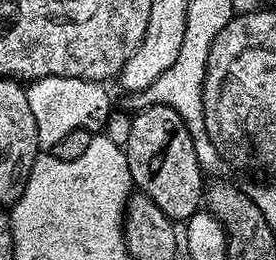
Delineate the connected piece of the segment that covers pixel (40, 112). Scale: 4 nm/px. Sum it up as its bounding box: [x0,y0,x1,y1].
[28,76,111,151]

